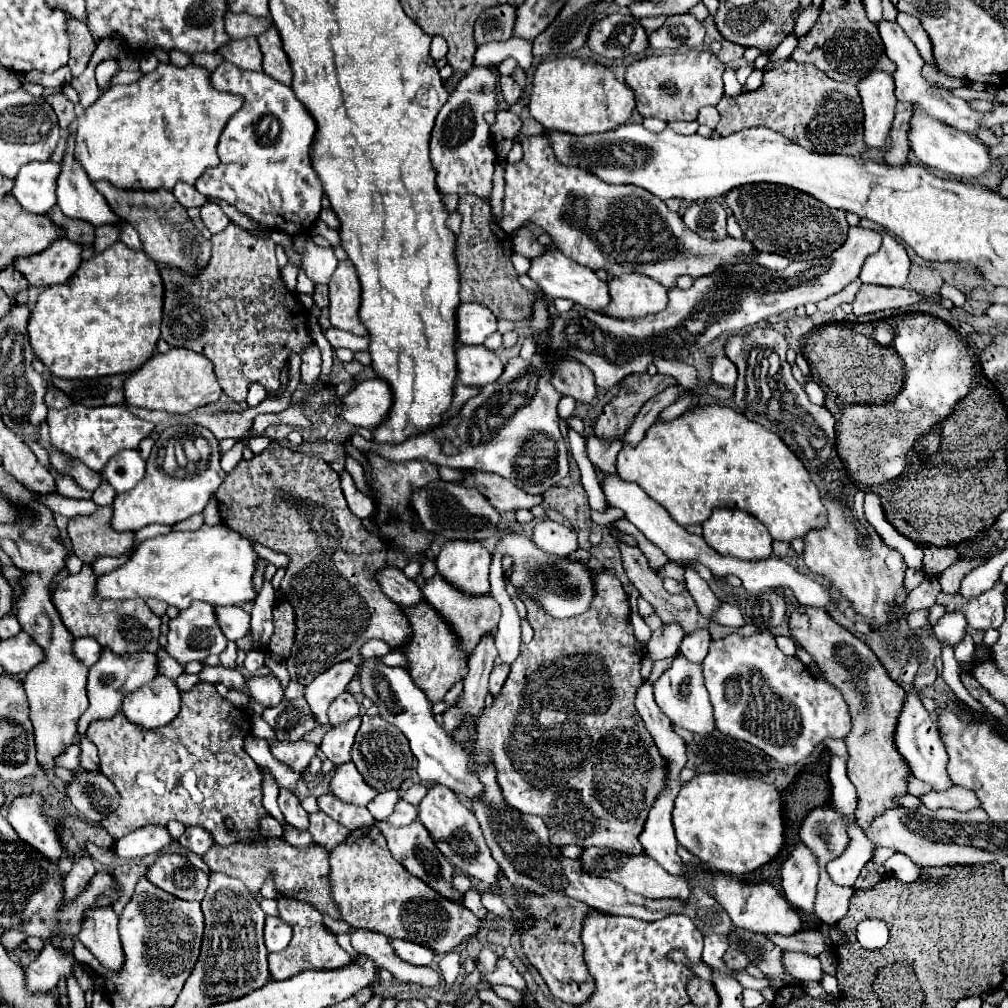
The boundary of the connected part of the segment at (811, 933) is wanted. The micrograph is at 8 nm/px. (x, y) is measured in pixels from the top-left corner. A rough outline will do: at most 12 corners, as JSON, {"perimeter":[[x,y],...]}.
{"perimeter":[[801,929],[789,937],[767,935],[785,951],[819,955],[829,949],[823,933]]}

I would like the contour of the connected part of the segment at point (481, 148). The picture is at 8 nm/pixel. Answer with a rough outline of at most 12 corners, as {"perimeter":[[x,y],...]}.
{"perimeter":[[475,67],[435,119],[441,195],[491,201],[495,69]]}

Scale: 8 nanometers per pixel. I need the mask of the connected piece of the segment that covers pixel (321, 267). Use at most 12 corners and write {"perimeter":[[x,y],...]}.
{"perimeter":[[273,231],[275,243],[303,251],[307,277],[329,283],[339,263],[331,247],[317,247],[309,235],[287,237]]}

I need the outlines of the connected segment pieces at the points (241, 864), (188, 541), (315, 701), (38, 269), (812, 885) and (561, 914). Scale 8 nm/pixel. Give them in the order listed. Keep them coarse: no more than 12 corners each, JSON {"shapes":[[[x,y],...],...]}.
{"shapes":[[[215,845],[203,861],[257,895],[267,875],[283,897],[335,919],[329,853],[287,845]],[[225,525],[143,541],[101,599],[253,601],[257,553]],[[341,661],[305,687],[305,699],[323,725],[329,703],[345,691],[357,665]],[[53,241],[17,259],[29,285],[65,283],[81,263],[81,245]],[[803,843],[781,865],[785,899],[815,923],[819,867]],[[563,895],[515,899],[539,923],[525,955],[551,995],[585,1003],[595,981],[583,919],[595,909]]]}

